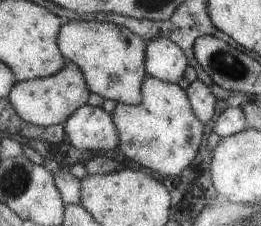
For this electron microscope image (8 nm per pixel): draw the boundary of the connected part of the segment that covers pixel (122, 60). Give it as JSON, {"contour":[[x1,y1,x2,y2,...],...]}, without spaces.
{"contour":[[67,20,62,23,55,37,57,49,67,62,74,63,83,75,87,89,104,99,126,103,132,106,141,103,141,83,145,79,143,71,143,51,145,42,126,27,109,22,94,20]]}

